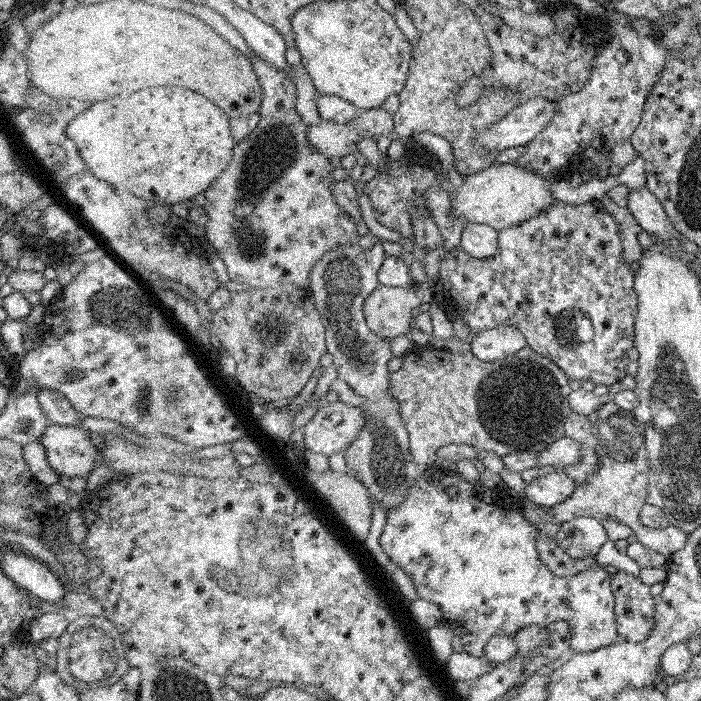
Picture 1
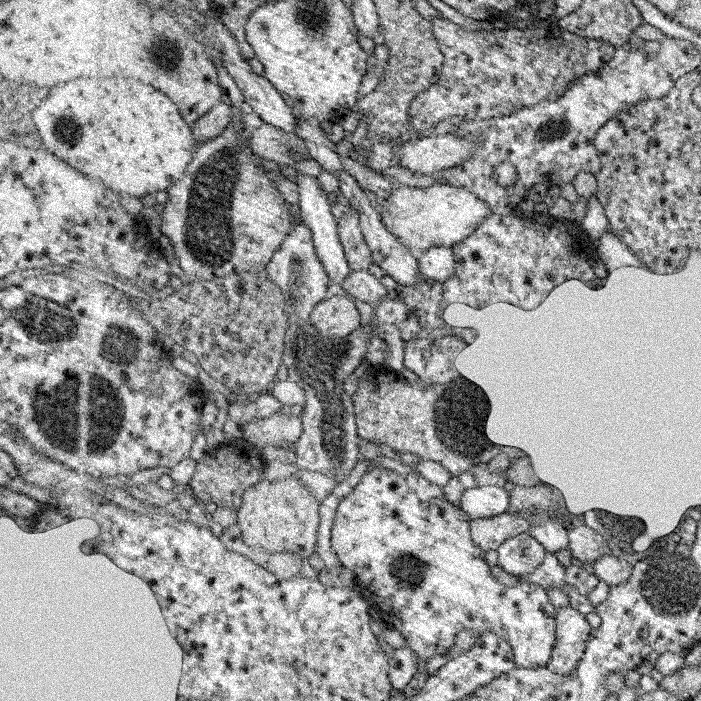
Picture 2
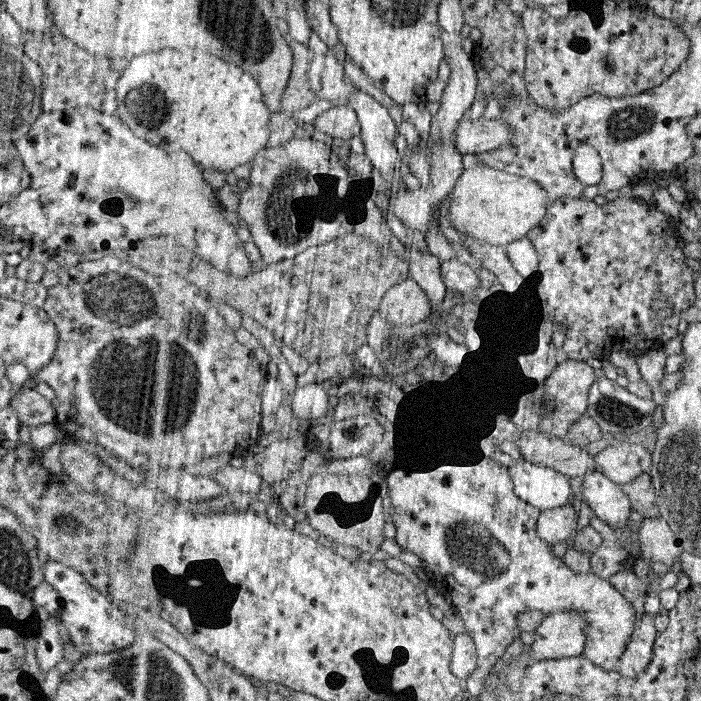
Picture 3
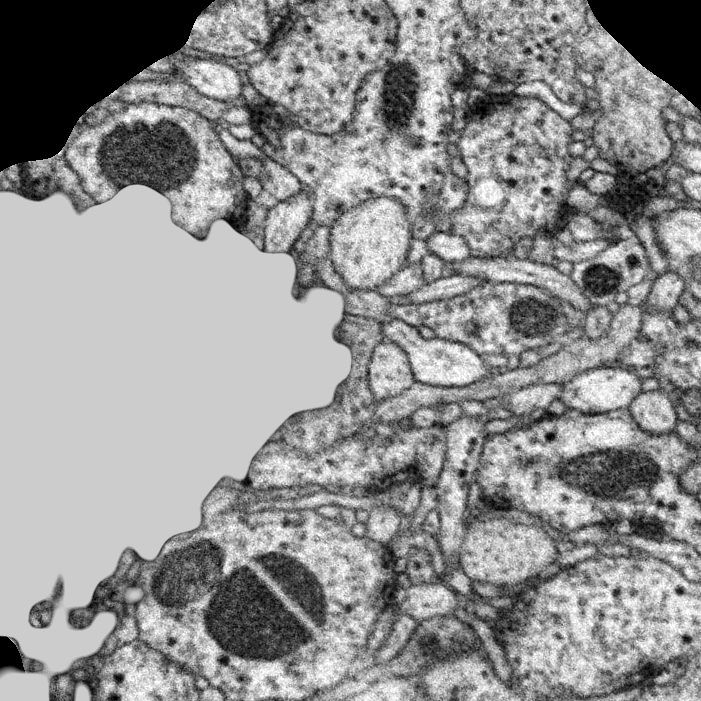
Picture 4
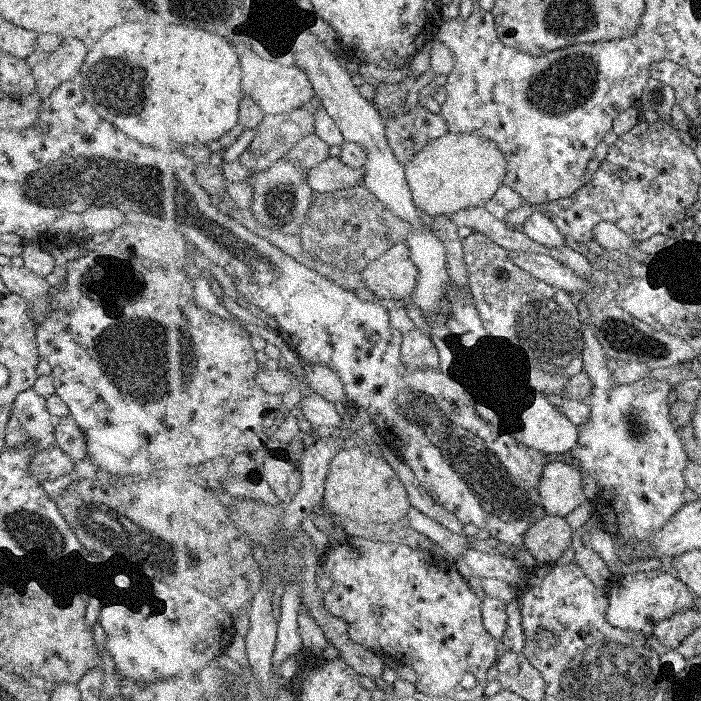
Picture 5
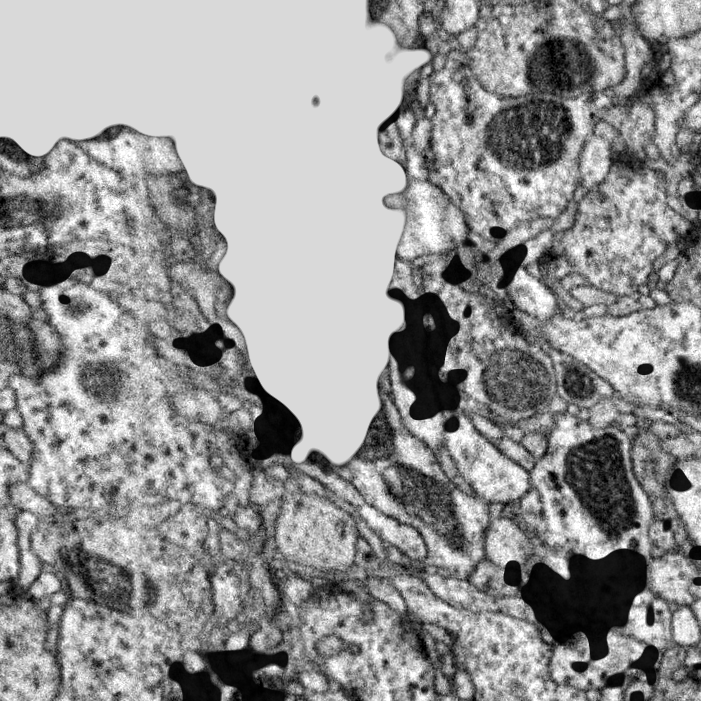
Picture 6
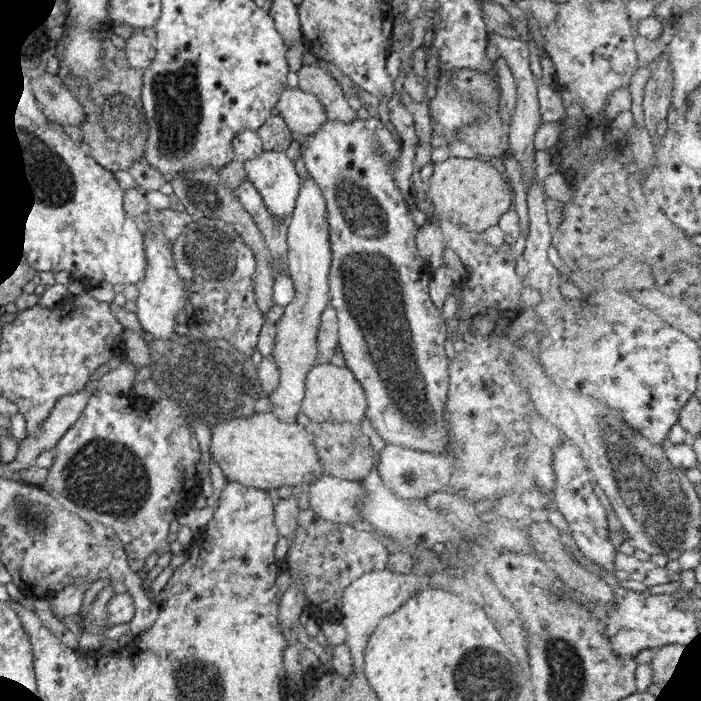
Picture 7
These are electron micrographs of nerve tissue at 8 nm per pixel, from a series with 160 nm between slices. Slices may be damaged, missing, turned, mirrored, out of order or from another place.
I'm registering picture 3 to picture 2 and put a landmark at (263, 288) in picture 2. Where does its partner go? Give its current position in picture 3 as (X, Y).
(342, 270)

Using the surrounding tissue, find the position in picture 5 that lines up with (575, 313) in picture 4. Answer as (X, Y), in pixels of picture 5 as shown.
(581, 351)

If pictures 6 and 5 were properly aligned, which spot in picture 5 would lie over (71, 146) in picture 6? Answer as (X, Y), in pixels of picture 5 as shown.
(94, 119)

